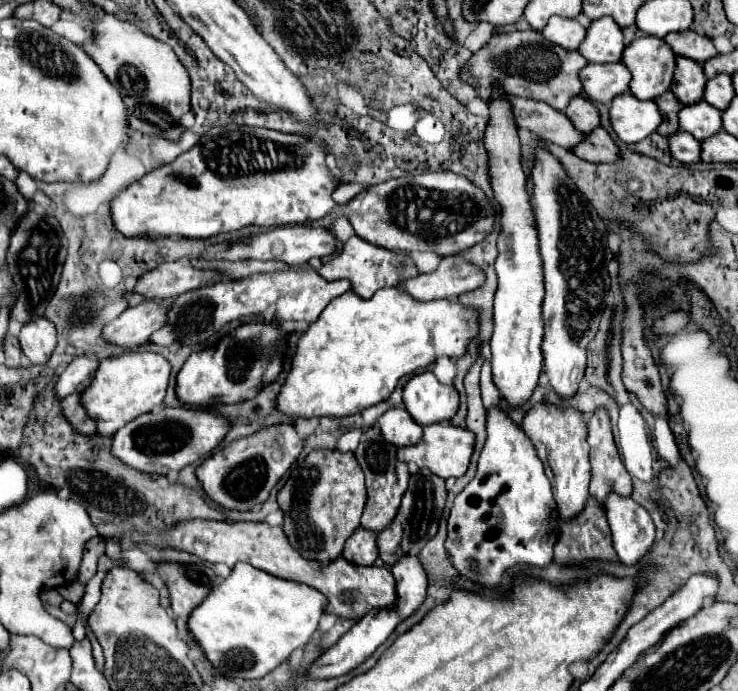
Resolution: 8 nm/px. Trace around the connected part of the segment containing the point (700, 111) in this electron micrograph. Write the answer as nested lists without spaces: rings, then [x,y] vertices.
[[[700,100],[692,106],[682,106],[678,112],[680,130],[690,132],[696,140],[704,140],[712,134],[716,134],[720,128],[720,110],[714,106],[708,106],[708,102]]]

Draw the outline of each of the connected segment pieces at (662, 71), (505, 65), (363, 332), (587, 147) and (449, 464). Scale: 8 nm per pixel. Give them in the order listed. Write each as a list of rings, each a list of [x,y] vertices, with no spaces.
[[[636,38],[624,48],[622,64],[630,70],[630,92],[638,100],[654,100],[672,84],[674,54],[660,38]]]
[[[524,30],[510,34],[494,34],[488,44],[470,56],[466,66],[460,70],[460,78],[468,82],[478,96],[488,98],[494,84],[504,90],[504,94],[532,98],[550,104],[554,110],[564,110],[568,102],[582,92],[578,72],[588,60],[576,50],[564,50],[548,42],[540,32]]]
[[[400,288],[378,290],[372,298],[362,300],[354,292],[342,294],[326,306],[324,314],[304,332],[298,342],[292,370],[278,394],[278,410],[292,418],[322,418],[322,416],[350,416],[378,402],[384,402],[394,392],[402,376],[414,374],[420,368],[434,364],[436,358],[460,358],[466,354],[470,342],[478,336],[480,310],[464,306],[456,300],[418,302]]]
[[[596,128],[586,134],[584,140],[572,148],[572,154],[586,162],[614,162],[620,156],[614,140],[604,128]]]
[[[440,422],[440,424],[426,426],[422,440],[414,446],[398,448],[396,456],[400,458],[400,462],[406,462],[406,464],[412,462],[418,468],[428,468],[432,474],[448,480],[448,478],[460,478],[466,474],[470,458],[472,458],[472,450],[474,450],[474,434],[470,430],[452,426],[450,422],[444,422],[444,424]]]

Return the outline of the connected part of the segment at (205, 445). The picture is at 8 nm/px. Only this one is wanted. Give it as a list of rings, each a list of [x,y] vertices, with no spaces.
[[[188,406],[178,408],[160,408],[158,412],[142,414],[134,418],[126,426],[122,426],[114,434],[112,454],[116,454],[124,464],[148,472],[148,474],[168,474],[180,472],[184,466],[200,462],[206,458],[214,448],[222,444],[230,430],[230,422],[210,410],[194,410]]]

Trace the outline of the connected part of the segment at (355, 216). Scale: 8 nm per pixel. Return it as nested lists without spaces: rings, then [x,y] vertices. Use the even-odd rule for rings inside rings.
[[[424,172],[370,186],[348,202],[356,234],[386,250],[420,250],[452,256],[486,240],[494,230],[498,206],[476,184],[452,172]]]

